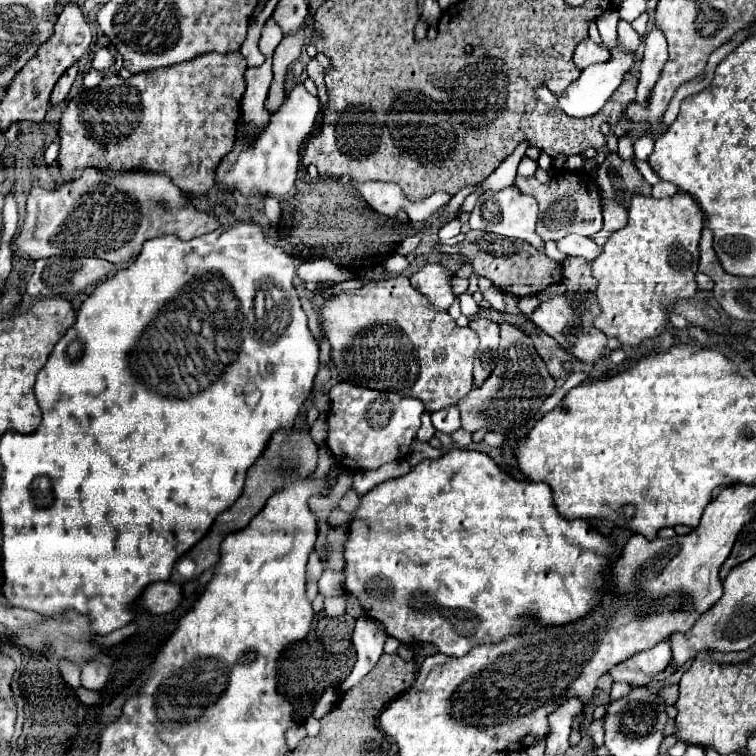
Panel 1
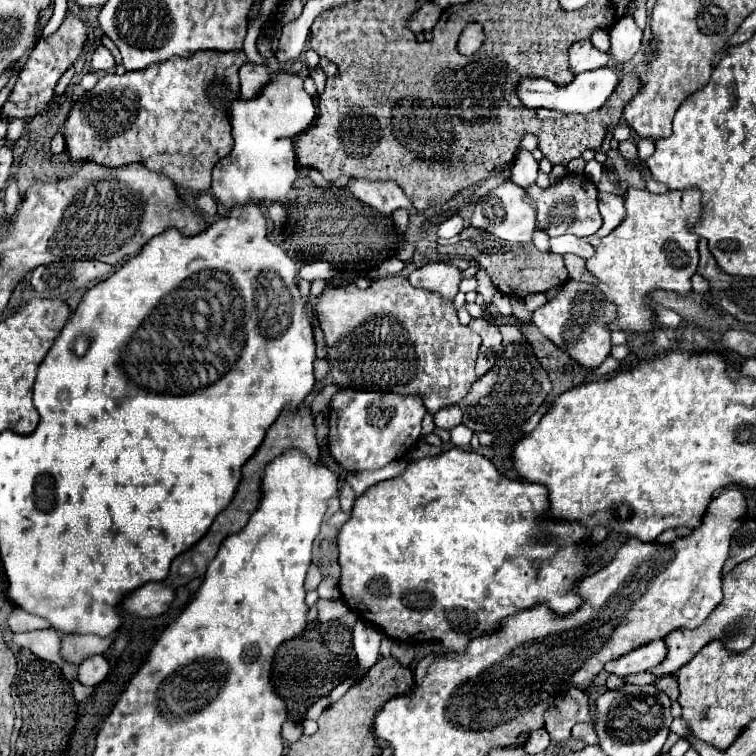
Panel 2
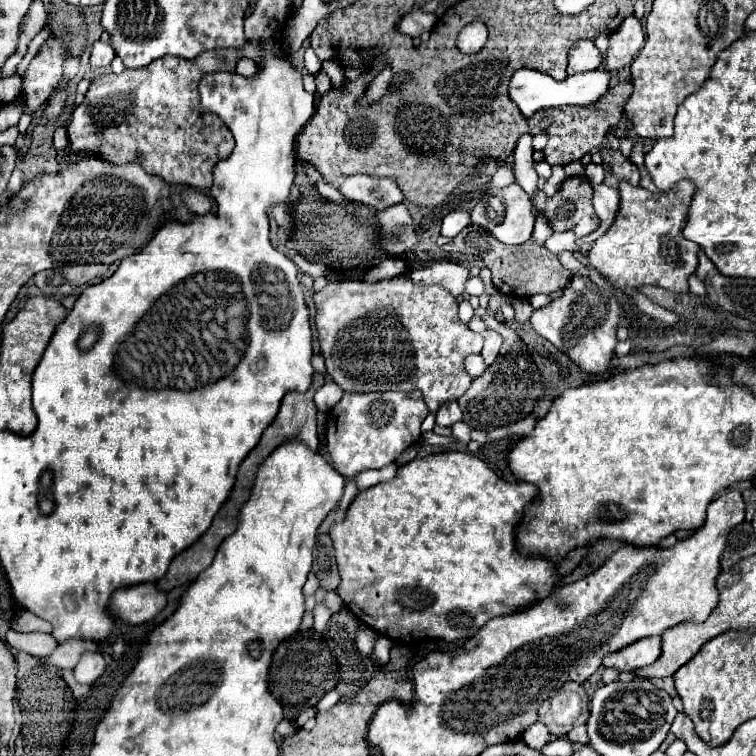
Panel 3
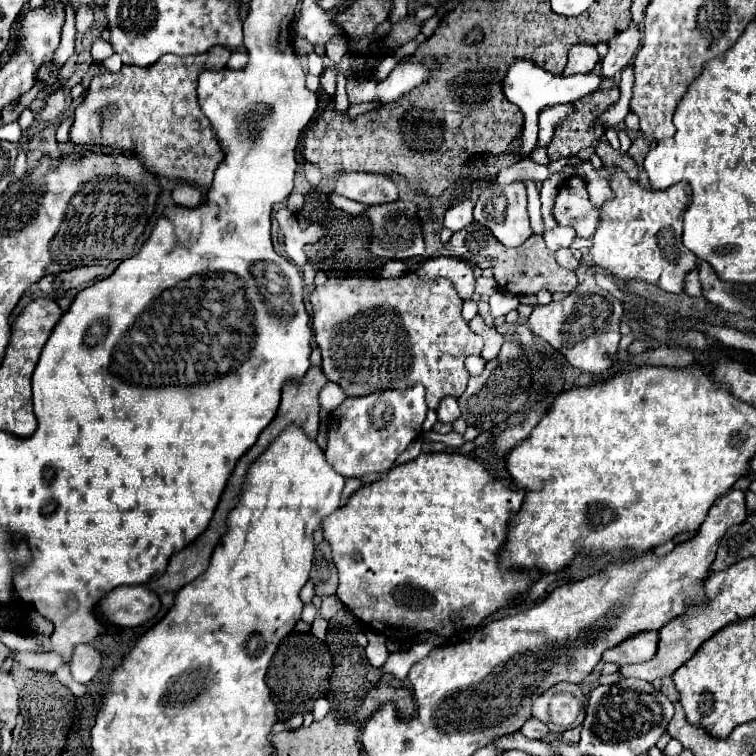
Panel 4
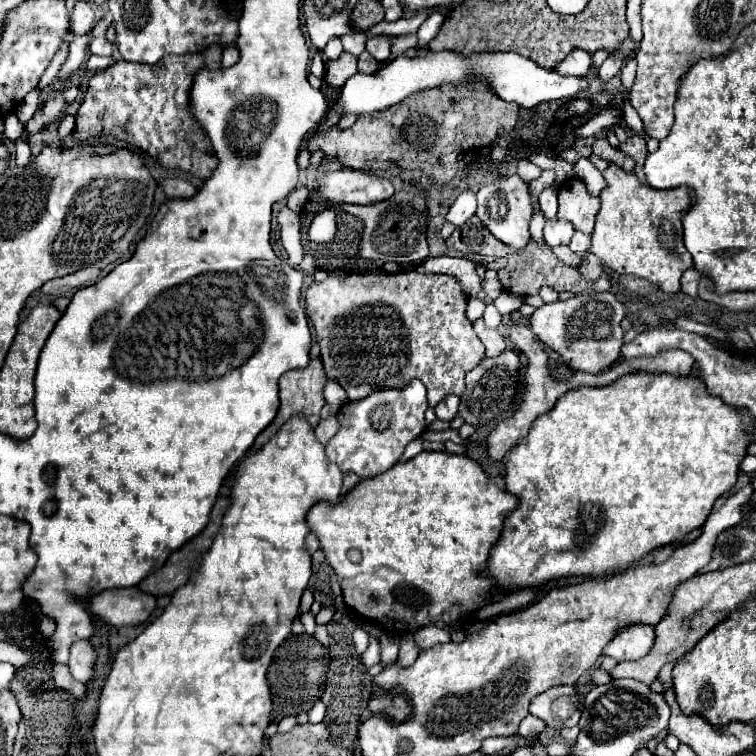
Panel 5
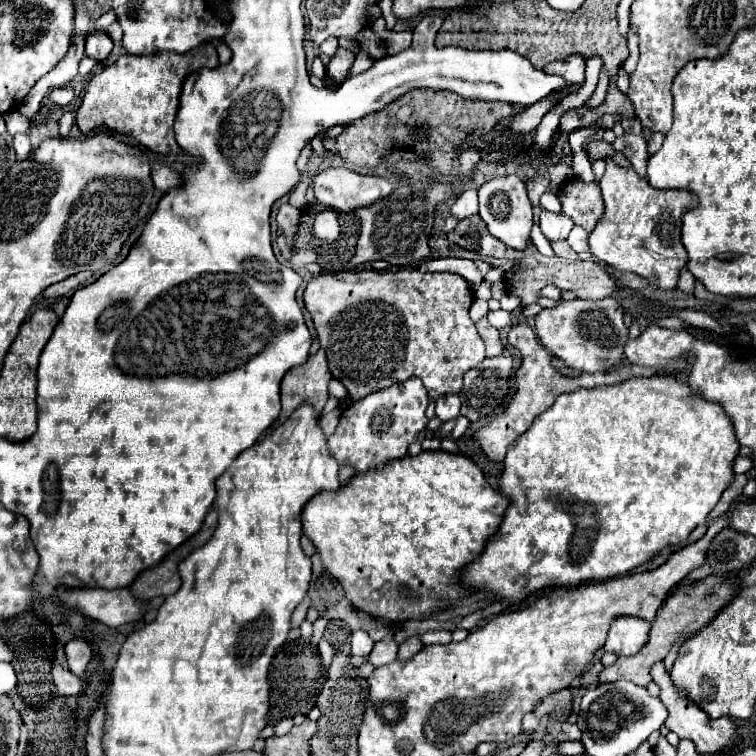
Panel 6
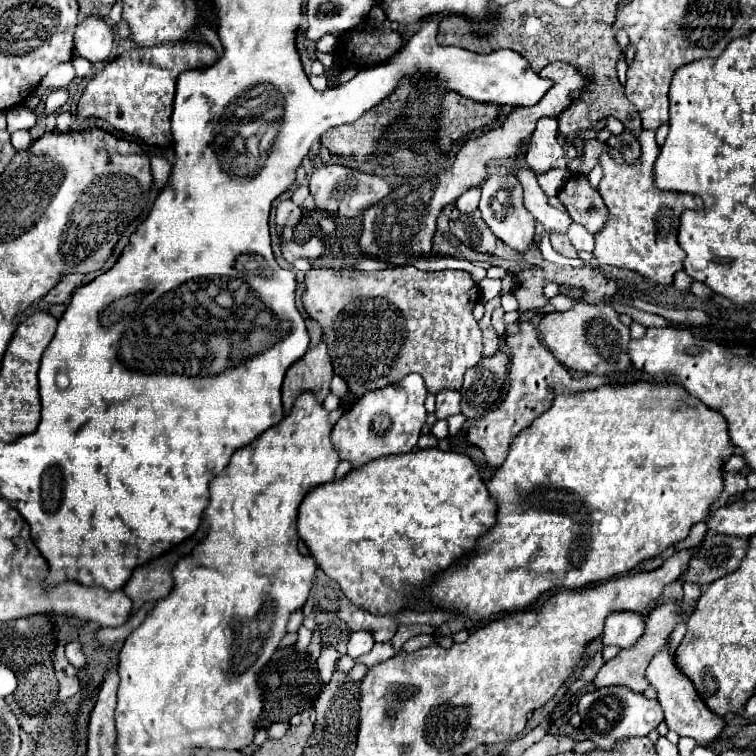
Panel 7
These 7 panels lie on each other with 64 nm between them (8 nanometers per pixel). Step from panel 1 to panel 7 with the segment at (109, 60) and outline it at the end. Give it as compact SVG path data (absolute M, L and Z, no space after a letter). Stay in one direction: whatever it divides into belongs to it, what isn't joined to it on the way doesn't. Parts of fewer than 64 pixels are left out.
M86 16L74 32L74 52L90 64L104 62L116 42L114 28L100 16Z

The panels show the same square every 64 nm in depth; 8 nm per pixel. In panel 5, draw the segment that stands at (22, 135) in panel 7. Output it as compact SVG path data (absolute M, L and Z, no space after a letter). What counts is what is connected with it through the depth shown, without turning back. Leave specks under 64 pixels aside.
M20 136L20 138L16 140L16 164L22 168L22 166L26 166L26 164L30 162L30 158L32 158L32 154L30 154L30 146L28 146L26 138Z

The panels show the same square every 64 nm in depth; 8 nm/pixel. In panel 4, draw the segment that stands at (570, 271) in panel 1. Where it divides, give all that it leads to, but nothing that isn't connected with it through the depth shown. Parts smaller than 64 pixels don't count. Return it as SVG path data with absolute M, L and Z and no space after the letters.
M560 248L560 250L556 250L556 260L564 266L564 268L570 268L570 270L574 270L574 268L578 268L578 258L570 252L570 248Z

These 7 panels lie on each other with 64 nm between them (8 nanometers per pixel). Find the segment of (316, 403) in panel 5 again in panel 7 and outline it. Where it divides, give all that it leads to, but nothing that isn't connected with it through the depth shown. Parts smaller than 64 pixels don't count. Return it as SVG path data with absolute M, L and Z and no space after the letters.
M322 338L314 348L308 348L308 352L288 368L282 384L284 412L286 414L290 412L296 396L304 390L312 390L318 402L324 402L324 398L330 392L332 376L334 376L332 360L328 356L328 348Z

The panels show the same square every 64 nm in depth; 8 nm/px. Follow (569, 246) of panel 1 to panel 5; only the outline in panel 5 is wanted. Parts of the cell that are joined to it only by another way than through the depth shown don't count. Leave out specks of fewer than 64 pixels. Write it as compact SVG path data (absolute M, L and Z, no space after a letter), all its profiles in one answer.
M546 218L546 226L544 226L544 240L548 246L558 246L558 244L568 244L570 238L574 234L572 224L568 224L566 220L548 220Z

